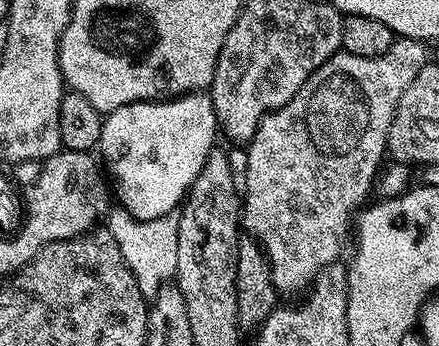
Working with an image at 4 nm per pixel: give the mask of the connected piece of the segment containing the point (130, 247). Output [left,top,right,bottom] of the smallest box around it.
[105,208,178,296]

